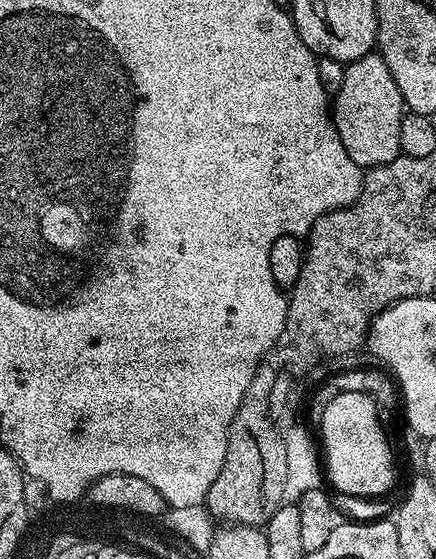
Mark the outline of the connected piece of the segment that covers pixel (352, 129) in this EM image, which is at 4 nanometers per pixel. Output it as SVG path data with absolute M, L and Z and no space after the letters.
M370 52L362 59L354 59L345 64L342 87L338 87L330 108L332 121L336 124L338 131L340 145L346 147L346 155L350 155L350 159L354 159L354 163L358 167L390 163L395 157L401 156L398 130L402 127L406 106L398 91L398 83L394 83L394 75L390 75L390 67L386 67L386 63L380 58L379 52Z

